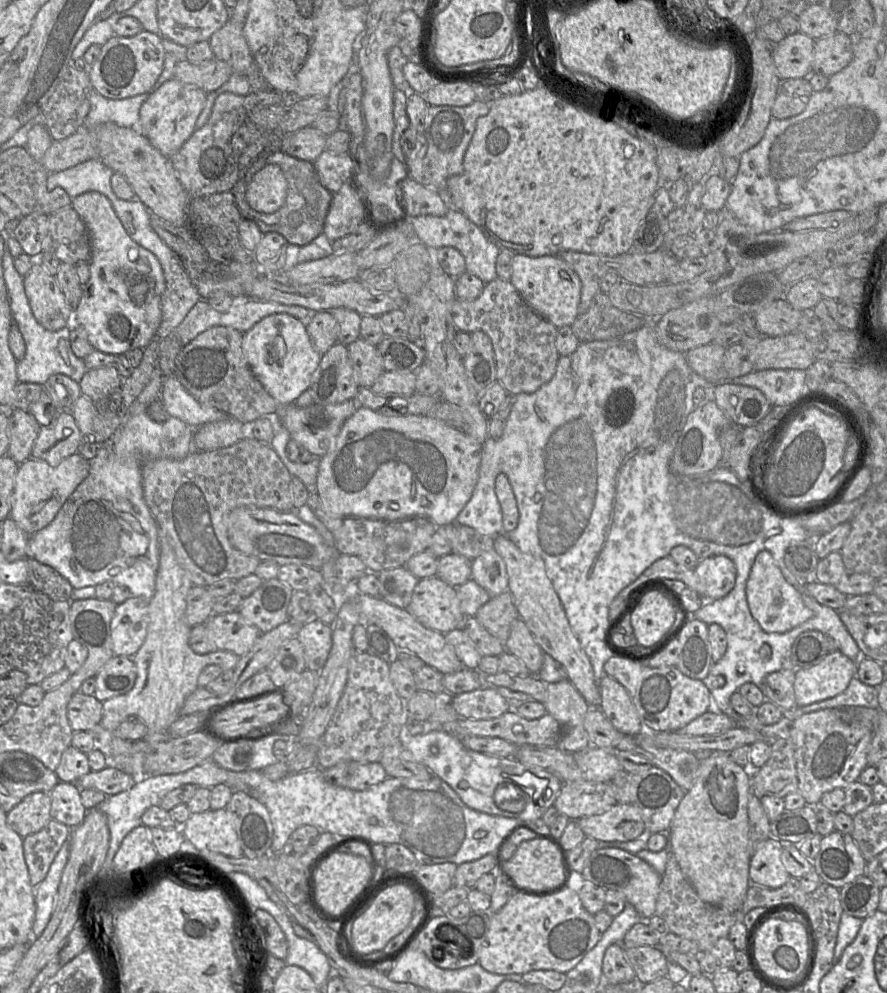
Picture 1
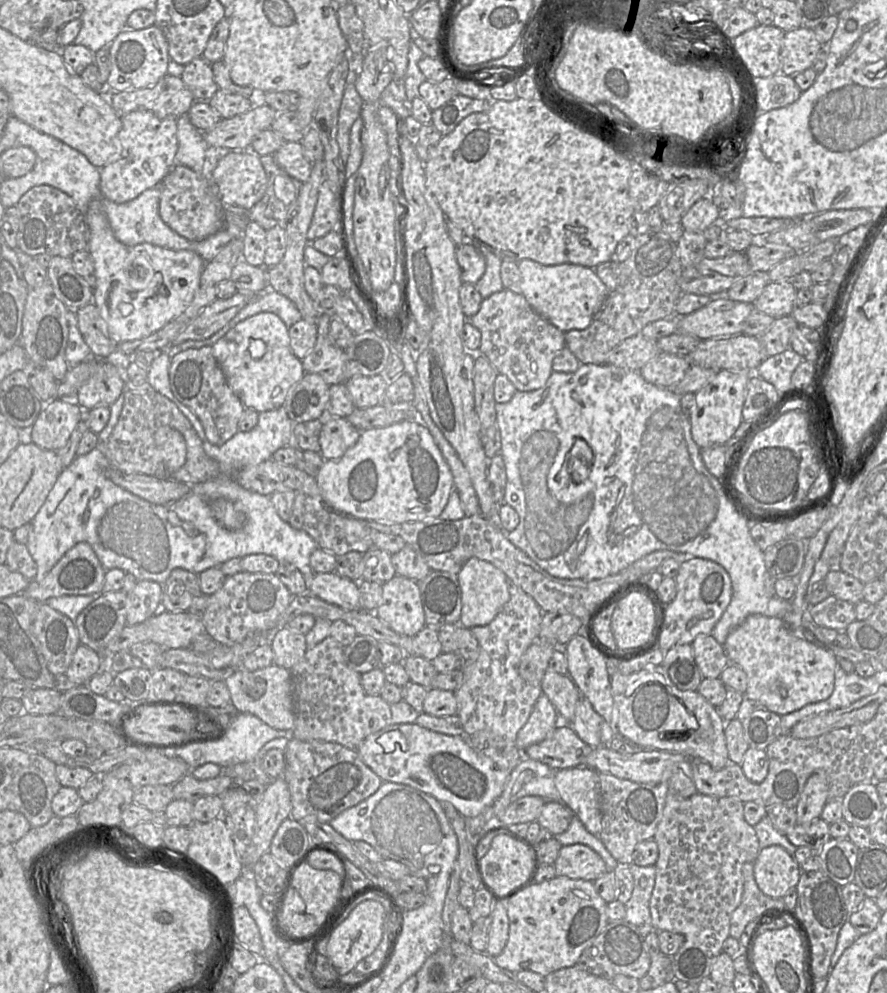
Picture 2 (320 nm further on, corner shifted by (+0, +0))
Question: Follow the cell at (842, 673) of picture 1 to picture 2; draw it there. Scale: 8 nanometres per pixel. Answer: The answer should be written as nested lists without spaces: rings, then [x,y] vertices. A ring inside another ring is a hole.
[[[751,614],[745,618],[745,620],[736,626],[727,636],[723,648],[729,658],[731,664],[736,664],[746,673],[748,678],[748,685],[745,693],[743,694],[750,701],[754,702],[756,708],[767,709],[778,715],[786,715],[794,711],[800,710],[804,706],[812,703],[817,703],[828,699],[834,691],[835,682],[835,670],[837,668],[837,657],[827,648],[817,645],[813,642],[808,641],[802,637],[799,633],[793,631],[783,620],[782,617],[769,617],[762,614]],[[786,689],[787,696],[782,697],[780,690]]]

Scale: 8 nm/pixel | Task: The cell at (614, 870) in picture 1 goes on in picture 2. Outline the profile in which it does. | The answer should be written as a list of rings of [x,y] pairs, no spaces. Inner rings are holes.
[[[584,844],[562,846],[553,865],[557,876],[592,882],[608,871],[602,857]]]

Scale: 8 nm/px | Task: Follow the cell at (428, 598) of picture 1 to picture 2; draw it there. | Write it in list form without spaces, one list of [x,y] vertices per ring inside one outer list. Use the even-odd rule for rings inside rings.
[[[395,575],[382,584],[381,603],[374,613],[393,631],[401,635],[414,637],[426,626],[418,583],[404,576]]]

